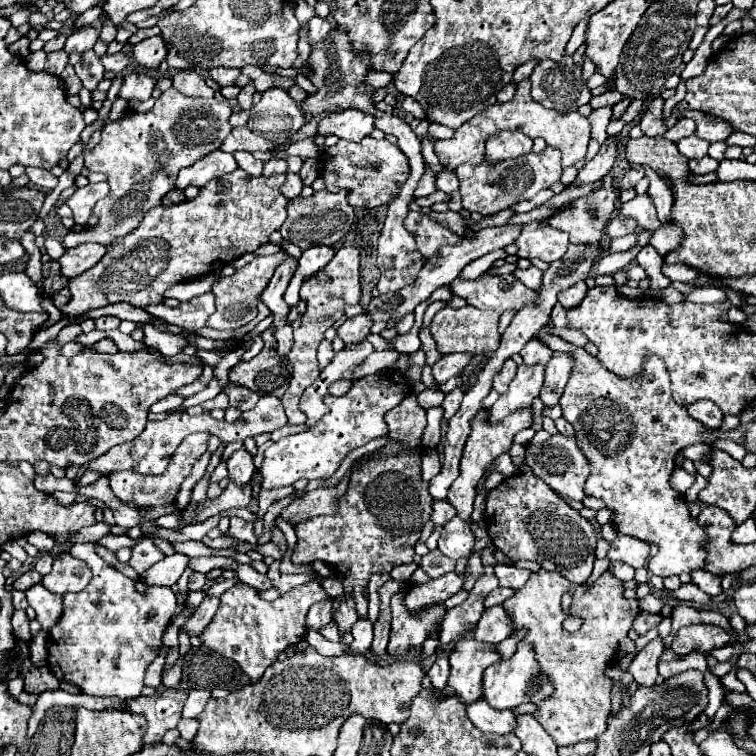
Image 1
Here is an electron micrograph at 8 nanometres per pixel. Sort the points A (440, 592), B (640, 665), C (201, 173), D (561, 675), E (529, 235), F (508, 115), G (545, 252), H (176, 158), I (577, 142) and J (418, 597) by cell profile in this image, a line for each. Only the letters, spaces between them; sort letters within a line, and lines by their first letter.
A J
B
C
D
E G
F I
H

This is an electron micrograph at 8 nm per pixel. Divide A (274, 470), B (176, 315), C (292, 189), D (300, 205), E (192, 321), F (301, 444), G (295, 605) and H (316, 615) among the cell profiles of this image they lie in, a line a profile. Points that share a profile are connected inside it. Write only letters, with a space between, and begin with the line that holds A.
A F
B E
C
D
G
H

